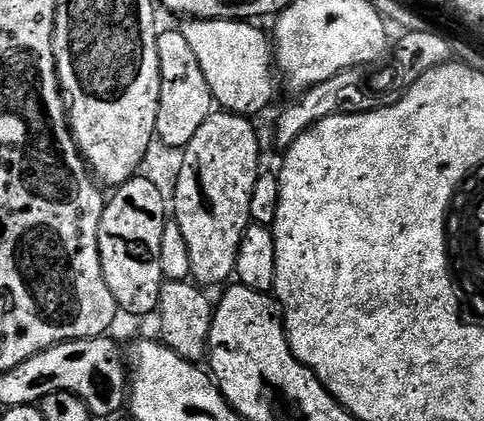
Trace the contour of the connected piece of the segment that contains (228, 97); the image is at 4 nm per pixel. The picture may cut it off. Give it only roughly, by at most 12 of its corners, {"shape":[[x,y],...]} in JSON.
{"shape":[[252,21],[179,29],[214,103],[254,116],[273,98],[270,39]]}

